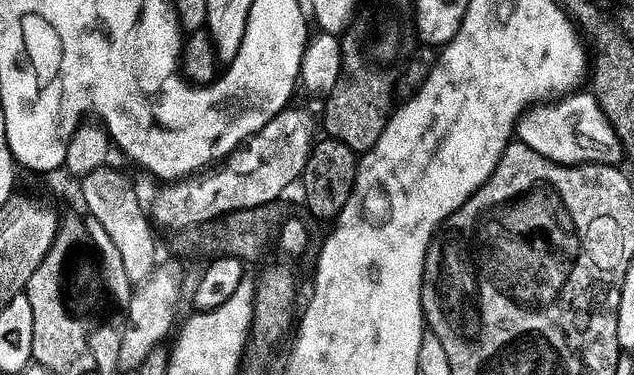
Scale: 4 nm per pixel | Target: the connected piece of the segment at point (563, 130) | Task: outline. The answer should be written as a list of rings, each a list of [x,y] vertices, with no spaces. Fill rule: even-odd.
[[[576,91],[560,98],[557,102],[530,108],[518,120],[515,135],[518,142],[527,145],[547,162],[559,167],[611,165],[617,161],[616,138],[610,130],[599,132],[601,127],[608,128],[609,126],[607,117],[591,92]],[[559,117],[569,119],[569,123],[557,123]]]

